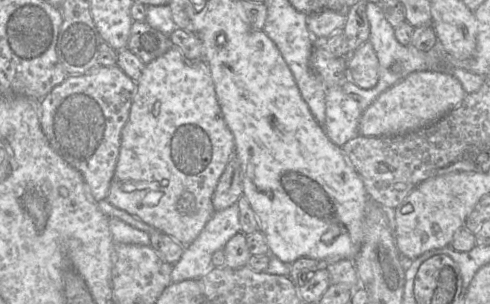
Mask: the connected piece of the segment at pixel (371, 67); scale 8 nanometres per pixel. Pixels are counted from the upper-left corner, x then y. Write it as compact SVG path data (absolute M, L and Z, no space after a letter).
M367 41L348 58L350 79L362 89L374 88L379 80L379 62L372 44Z

